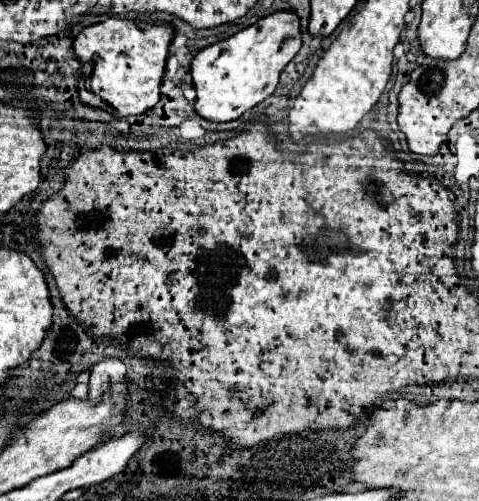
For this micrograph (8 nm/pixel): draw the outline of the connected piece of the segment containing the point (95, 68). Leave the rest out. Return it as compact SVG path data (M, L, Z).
M116 17L82 29L74 39L72 49L82 63L86 89L94 95L80 95L80 101L84 105L104 109L118 119L142 115L152 109L160 99L160 83L172 37L174 29L170 25L152 25L146 21L128 21Z

